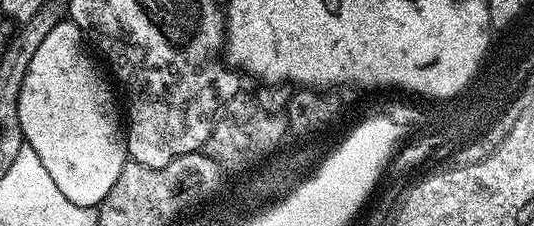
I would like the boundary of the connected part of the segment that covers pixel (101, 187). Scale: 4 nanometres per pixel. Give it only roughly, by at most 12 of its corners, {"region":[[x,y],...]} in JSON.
{"region":[[58,21],[18,121],[59,192],[99,208],[129,158],[121,108]]}

